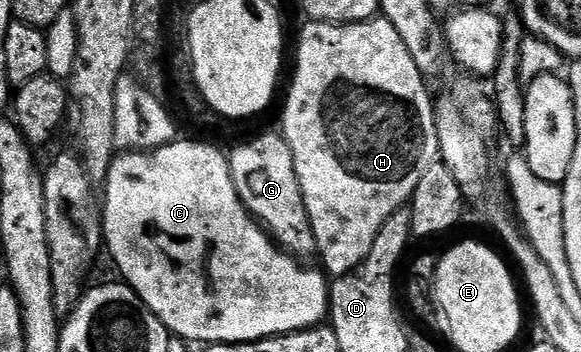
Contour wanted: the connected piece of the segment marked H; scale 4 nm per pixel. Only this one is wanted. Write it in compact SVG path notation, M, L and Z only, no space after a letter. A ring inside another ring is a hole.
M382 16L371 18L367 22L346 22L344 26L335 26L332 22L306 23L307 27L299 34L299 55L295 58L295 79L291 82L291 91L287 94L287 107L283 110L283 127L281 133L293 152L293 164L297 168L297 176L301 184L301 192L305 200L305 208L309 212L309 224L313 228L317 258L320 258L322 269L328 275L338 276L356 270L369 256L369 248L373 248L373 240L377 232L381 232L381 224L393 216L393 212L404 209L415 195L417 183L421 176L434 162L440 161L439 137L437 136L436 103L431 103L431 94L427 91L428 79L413 64L413 56L409 56L409 48L401 36L397 36L397 28L389 24Z

